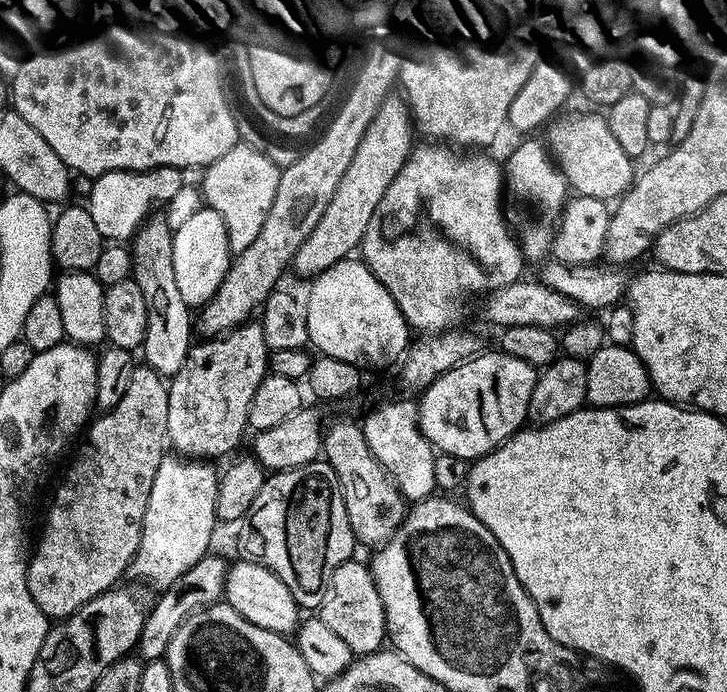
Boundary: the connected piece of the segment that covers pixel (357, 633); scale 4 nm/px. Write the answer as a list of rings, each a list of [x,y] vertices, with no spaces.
[[[353,558],[342,562],[342,566],[334,570],[319,606],[318,618],[330,626],[330,630],[334,630],[334,634],[338,634],[338,638],[342,638],[357,657],[369,656],[371,652],[379,652],[385,647],[390,629],[388,616],[384,613],[384,598],[372,576],[371,567],[365,561],[363,564],[359,558]]]

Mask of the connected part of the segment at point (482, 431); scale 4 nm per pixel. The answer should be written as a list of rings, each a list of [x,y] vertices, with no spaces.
[[[499,350],[481,351],[458,367],[442,373],[430,387],[424,389],[418,400],[420,433],[432,443],[437,453],[454,454],[454,458],[462,458],[469,462],[481,460],[525,427],[530,396],[534,394],[537,377],[537,369],[518,358],[508,356]]]

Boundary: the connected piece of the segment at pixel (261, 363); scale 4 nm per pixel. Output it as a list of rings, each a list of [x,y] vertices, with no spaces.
[[[245,322],[215,338],[204,338],[193,343],[181,369],[171,377],[168,384],[168,413],[166,414],[167,443],[173,453],[184,458],[204,462],[208,456],[224,456],[240,444],[244,432],[249,431],[248,415],[254,390],[269,375],[269,346],[264,340],[264,330],[258,322]]]

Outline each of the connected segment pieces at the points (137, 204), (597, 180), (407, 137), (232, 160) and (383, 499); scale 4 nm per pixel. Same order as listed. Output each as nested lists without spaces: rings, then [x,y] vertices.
[[[156,167],[149,171],[108,171],[91,181],[86,207],[97,226],[98,232],[110,242],[124,242],[131,239],[140,226],[147,221],[156,207],[174,199],[180,192],[184,178],[183,171],[176,167]]]
[[[600,115],[568,116],[565,120],[559,120],[551,125],[553,128],[548,136],[547,147],[571,191],[605,202],[612,202],[623,196],[634,179],[634,160],[625,154],[622,146],[618,146],[614,134],[610,134],[607,119]]]
[[[389,98],[382,102],[378,114],[374,114],[374,122],[370,122],[362,142],[358,142],[358,150],[350,166],[346,166],[346,174],[342,174],[342,182],[338,182],[338,190],[330,206],[326,206],[326,214],[322,214],[318,226],[310,230],[310,238],[298,246],[298,254],[291,263],[294,272],[296,268],[298,275],[314,278],[340,260],[349,259],[359,249],[366,226],[370,226],[370,218],[378,202],[382,202],[382,194],[386,194],[414,147],[412,128],[414,121],[403,99]]]
[[[238,142],[222,158],[203,169],[204,200],[203,203],[222,216],[228,231],[228,247],[239,254],[258,238],[262,230],[262,222],[266,222],[266,214],[270,214],[270,206],[274,206],[274,194],[278,190],[278,178],[281,165],[276,165],[264,152],[244,142]]]
[[[359,423],[336,424],[329,432],[327,429],[322,436],[322,456],[334,474],[338,474],[342,498],[346,502],[346,518],[350,518],[357,541],[361,545],[383,545],[404,521],[406,501],[388,476],[388,471],[380,465],[378,458],[374,458],[374,454],[370,454],[363,427]]]

